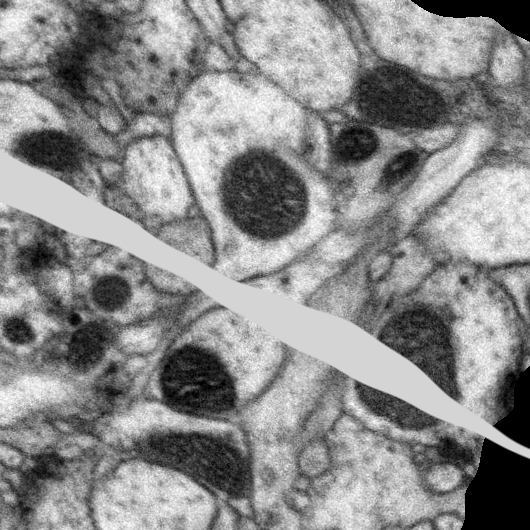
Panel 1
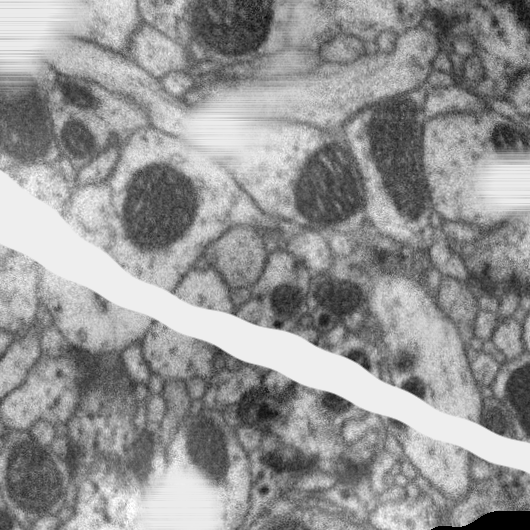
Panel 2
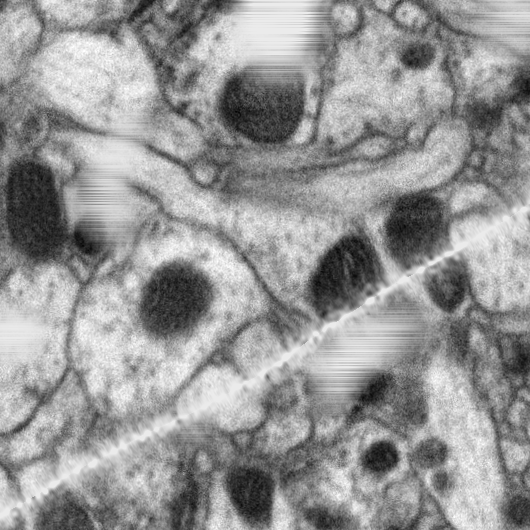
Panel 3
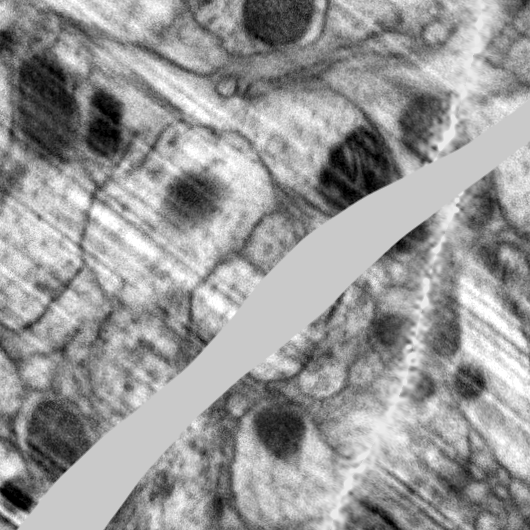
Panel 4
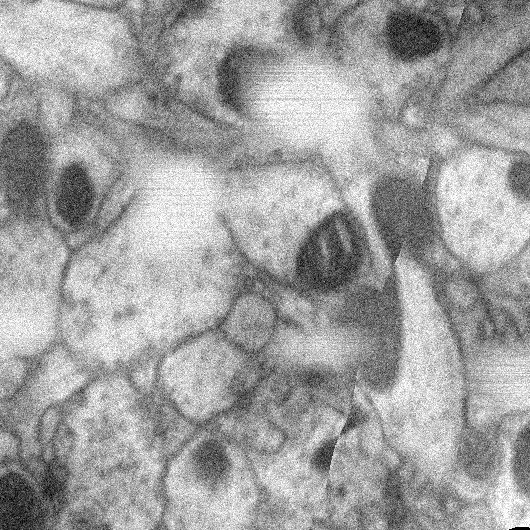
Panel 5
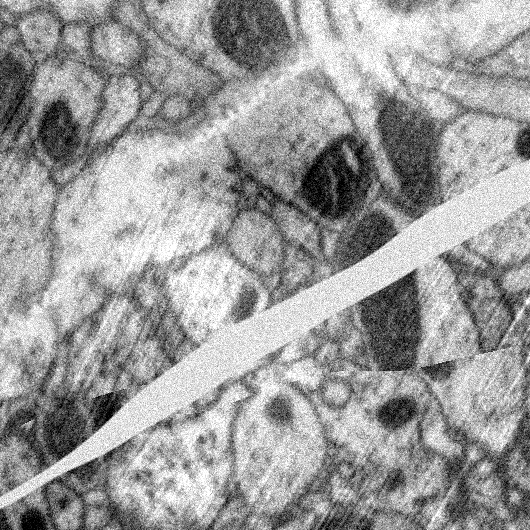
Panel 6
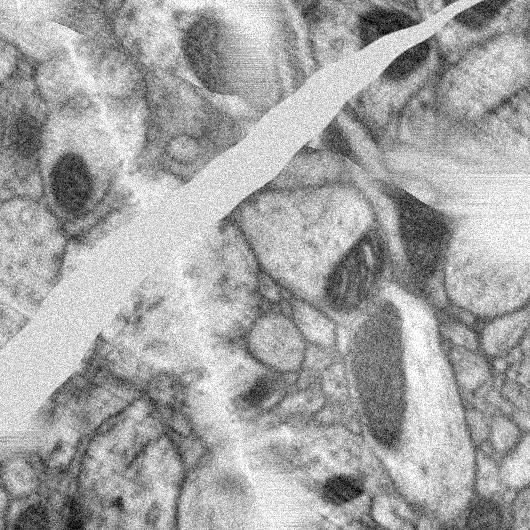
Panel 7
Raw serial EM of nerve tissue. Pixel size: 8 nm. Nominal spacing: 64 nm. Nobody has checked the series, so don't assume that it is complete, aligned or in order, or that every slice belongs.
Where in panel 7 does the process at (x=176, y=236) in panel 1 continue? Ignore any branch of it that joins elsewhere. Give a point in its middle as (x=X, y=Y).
(x=277, y=343)

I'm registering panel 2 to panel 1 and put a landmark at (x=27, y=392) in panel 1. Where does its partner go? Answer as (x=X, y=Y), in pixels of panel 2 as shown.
(x=415, y=334)

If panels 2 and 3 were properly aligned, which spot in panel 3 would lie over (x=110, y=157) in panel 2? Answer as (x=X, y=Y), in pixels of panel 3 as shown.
(x=126, y=255)

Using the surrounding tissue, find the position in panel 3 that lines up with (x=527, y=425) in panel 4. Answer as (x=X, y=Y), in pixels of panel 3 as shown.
(x=480, y=490)

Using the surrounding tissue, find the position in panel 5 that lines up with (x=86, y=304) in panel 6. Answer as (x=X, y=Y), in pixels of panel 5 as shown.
(x=78, y=378)

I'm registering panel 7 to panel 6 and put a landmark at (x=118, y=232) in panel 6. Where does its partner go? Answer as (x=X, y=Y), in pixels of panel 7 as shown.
(x=143, y=347)

